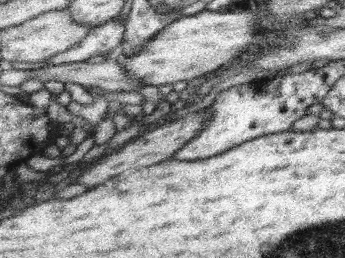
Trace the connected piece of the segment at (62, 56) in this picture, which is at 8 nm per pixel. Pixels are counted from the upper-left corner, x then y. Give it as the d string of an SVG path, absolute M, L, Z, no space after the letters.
M113 18L111 21L91 28L91 32L85 36L75 47L57 53L47 61L47 65L61 65L71 62L84 62L97 55L105 55L115 47L121 47L125 37L126 21Z

